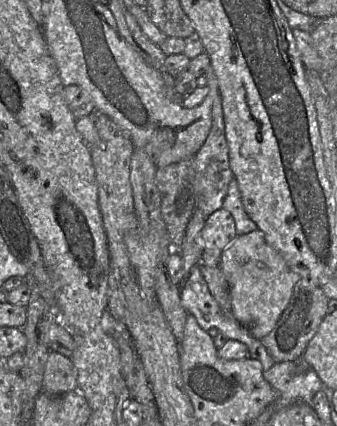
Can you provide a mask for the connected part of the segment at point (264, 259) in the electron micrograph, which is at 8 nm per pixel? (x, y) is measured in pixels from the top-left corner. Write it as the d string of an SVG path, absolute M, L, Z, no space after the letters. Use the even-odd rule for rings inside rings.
M259 229L236 236L221 251L219 267L229 285L233 317L261 340L274 328L301 278L290 269L281 253L267 243Z

